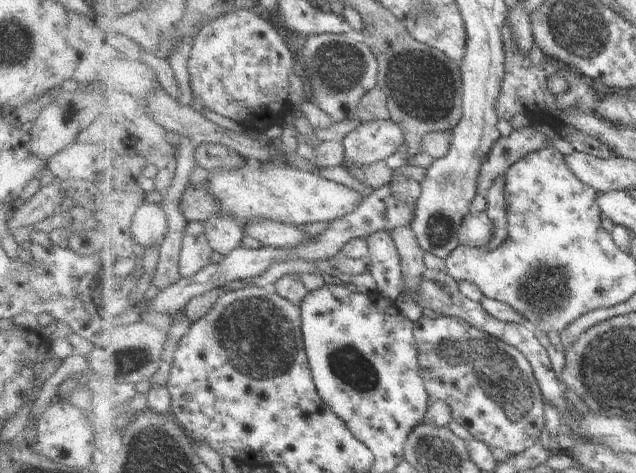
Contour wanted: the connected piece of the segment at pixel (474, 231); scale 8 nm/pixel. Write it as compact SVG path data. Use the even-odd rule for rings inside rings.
M469 211L462 220L458 239L461 245L479 249L490 239L493 228L492 220L484 211Z

